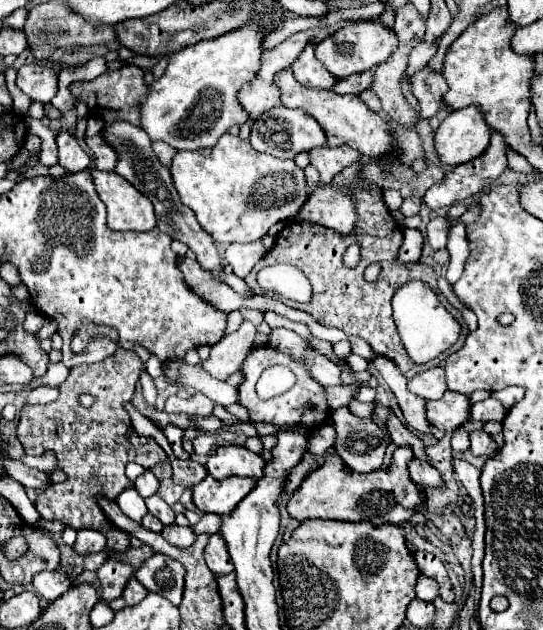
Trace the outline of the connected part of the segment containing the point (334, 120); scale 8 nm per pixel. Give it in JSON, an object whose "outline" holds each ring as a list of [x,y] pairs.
{"outline":[[[291,69],[281,71],[277,75],[275,83],[281,89],[281,103],[285,107],[301,107],[311,117],[315,117],[321,127],[325,127],[325,131],[327,131],[327,145],[329,147],[349,145],[357,153],[367,155],[369,159],[375,159],[375,161],[391,159],[391,157],[395,157],[397,163],[401,161],[403,151],[397,147],[397,143],[393,139],[393,129],[389,127],[387,121],[381,119],[379,113],[371,111],[359,99],[359,95],[337,95],[333,91],[327,91],[327,89],[307,89],[307,87],[297,83],[297,79],[291,73]]]}

